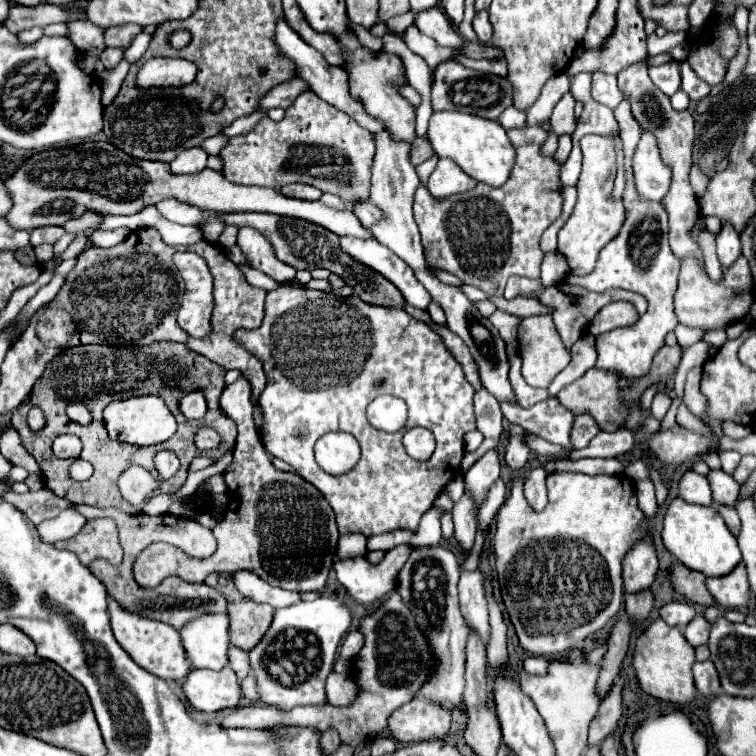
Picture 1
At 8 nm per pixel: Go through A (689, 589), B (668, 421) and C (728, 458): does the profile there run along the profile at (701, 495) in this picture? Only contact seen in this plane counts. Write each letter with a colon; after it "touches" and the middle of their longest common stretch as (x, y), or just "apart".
A: apart
B: apart
C: apart

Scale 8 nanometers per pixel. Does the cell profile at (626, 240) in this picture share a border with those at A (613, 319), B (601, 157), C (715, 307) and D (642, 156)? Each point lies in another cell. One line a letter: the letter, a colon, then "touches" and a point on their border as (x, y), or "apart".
A: touches (618, 327)
B: touches (606, 244)
C: touches (675, 293)
D: touches (632, 175)

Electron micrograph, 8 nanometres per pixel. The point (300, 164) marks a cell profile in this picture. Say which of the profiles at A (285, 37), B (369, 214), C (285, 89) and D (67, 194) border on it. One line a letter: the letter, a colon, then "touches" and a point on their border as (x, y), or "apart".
A: touches (342, 111)
B: touches (360, 200)
C: touches (296, 98)
D: touches (248, 184)

